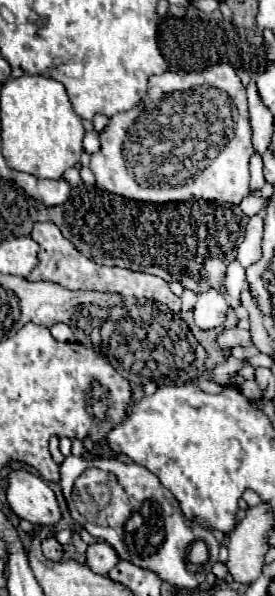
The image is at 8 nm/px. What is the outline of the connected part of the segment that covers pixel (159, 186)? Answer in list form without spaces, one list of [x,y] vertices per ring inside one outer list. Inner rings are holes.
[[[212,64],[202,72],[164,72],[152,76],[140,106],[114,114],[98,134],[100,152],[90,156],[98,188],[138,202],[166,204],[190,198],[240,204],[250,194],[248,160],[254,154],[246,88],[230,64]]]

